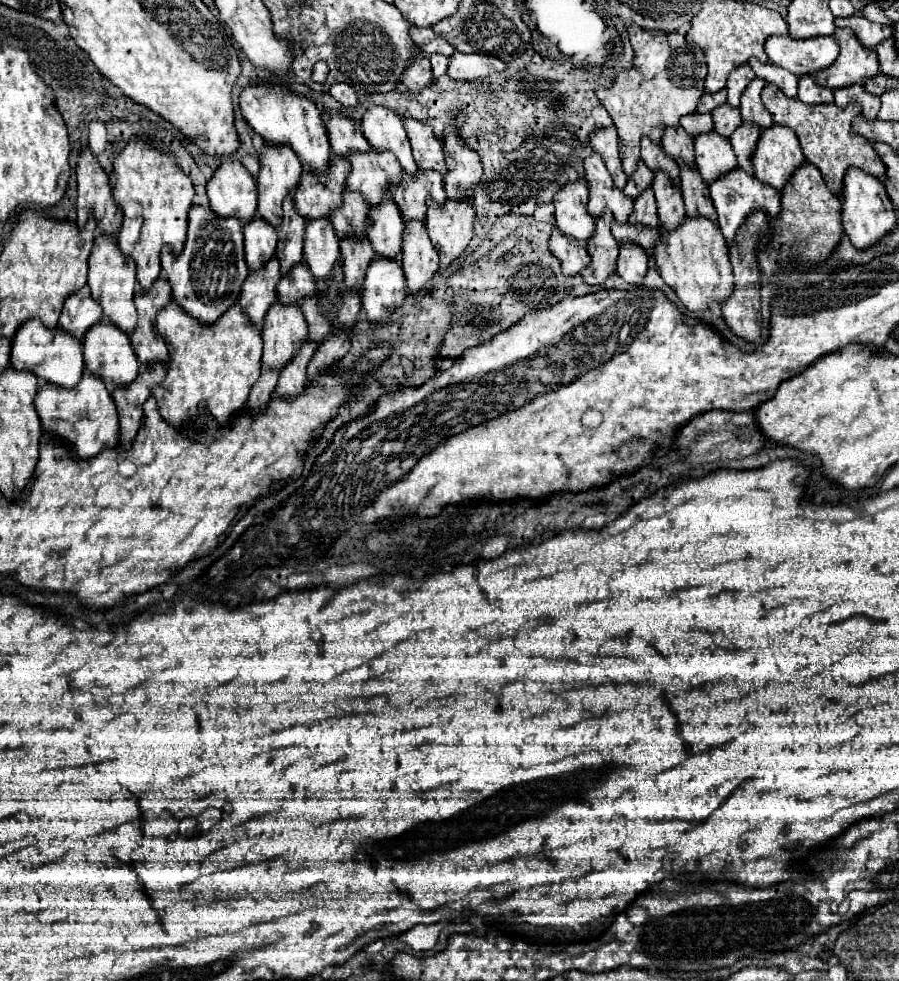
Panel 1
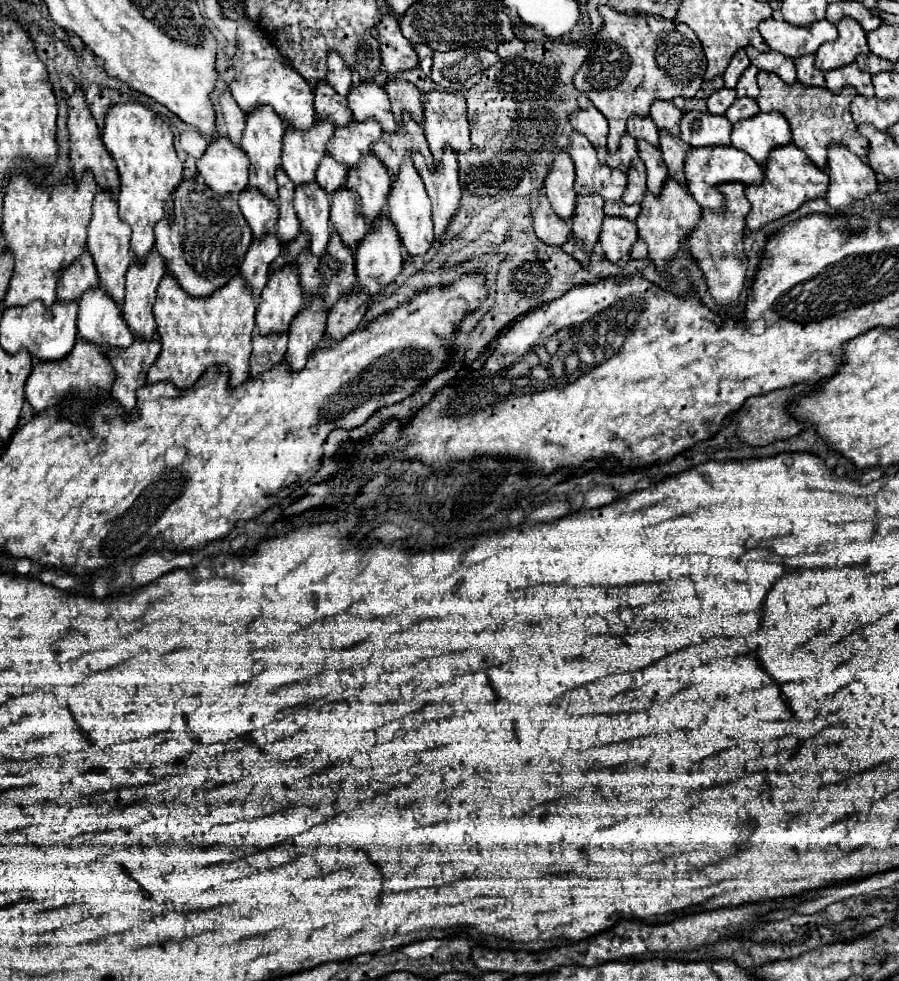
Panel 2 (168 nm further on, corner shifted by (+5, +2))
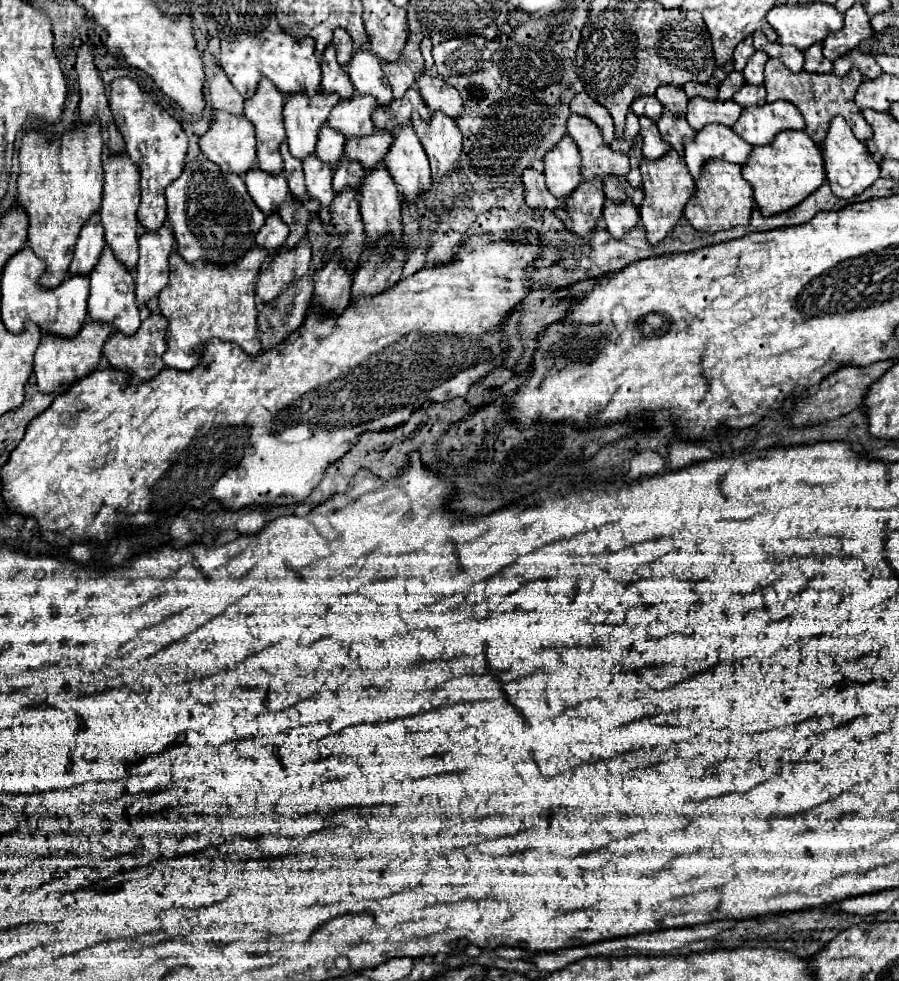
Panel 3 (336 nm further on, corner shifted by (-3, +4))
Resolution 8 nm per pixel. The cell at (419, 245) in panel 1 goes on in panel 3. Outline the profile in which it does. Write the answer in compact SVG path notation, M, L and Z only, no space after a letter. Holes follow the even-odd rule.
M412 125L404 127L404 131L396 131L392 141L392 151L388 159L384 159L394 183L398 185L404 199L416 199L430 191L432 177L428 157L412 129Z

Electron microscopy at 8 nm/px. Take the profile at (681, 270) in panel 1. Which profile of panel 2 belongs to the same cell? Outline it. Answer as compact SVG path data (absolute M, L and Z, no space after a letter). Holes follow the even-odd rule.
M668 177L668 181L664 181L662 193L654 195L654 193L646 191L640 207L642 207L640 215L636 217L638 237L648 245L648 255L650 255L652 263L660 271L664 271L664 267L670 261L670 257L680 247L686 245L686 237L698 225L702 209L700 209L700 205L696 205L696 199L680 183L676 183L672 177Z

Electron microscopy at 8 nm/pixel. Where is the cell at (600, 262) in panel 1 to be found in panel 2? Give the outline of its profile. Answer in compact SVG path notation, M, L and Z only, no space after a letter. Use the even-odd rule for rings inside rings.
M578 195L576 199L576 213L572 215L572 237L564 243L564 251L572 255L580 265L588 267L590 251L598 243L600 225L604 219L602 211L604 199L596 195Z

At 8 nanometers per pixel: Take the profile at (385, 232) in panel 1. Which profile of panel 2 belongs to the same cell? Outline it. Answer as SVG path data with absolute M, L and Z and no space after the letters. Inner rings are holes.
M364 157L364 161L356 165L356 169L348 169L346 187L360 195L362 213L366 215L368 225L372 225L376 217L386 211L390 185L392 177L378 157Z

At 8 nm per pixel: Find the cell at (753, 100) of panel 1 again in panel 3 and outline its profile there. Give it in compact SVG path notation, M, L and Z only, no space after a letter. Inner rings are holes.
M756 51L752 55L752 59L748 61L748 65L744 67L744 79L750 85L762 85L764 83L764 65L768 61L768 55L764 55L762 51Z

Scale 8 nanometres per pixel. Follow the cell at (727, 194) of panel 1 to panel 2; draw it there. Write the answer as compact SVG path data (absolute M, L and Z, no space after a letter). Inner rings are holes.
M724 145L724 149L690 149L684 161L684 175L686 185L692 197L700 203L700 207L720 209L724 205L722 193L714 187L726 181L740 181L740 183L760 183L762 181L762 167L748 157L748 153L740 153L740 149L732 149L732 145Z

